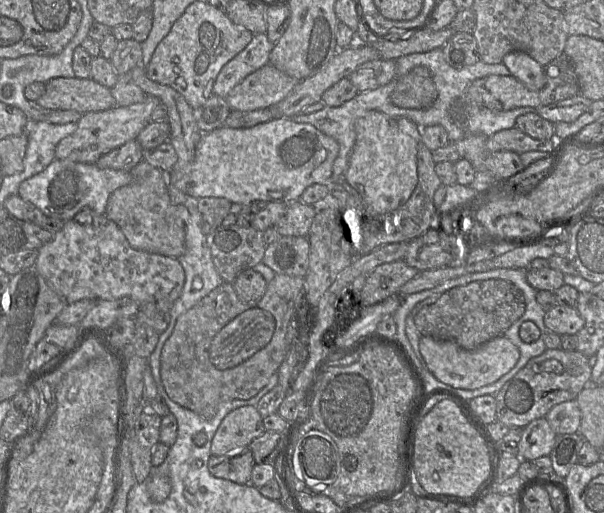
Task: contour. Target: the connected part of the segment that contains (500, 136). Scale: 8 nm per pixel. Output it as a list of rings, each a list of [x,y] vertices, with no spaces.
[[[517,128],[498,131],[487,139],[486,148],[491,153],[498,151],[512,151],[519,155],[529,151],[555,153],[558,148],[558,142],[532,138]]]

